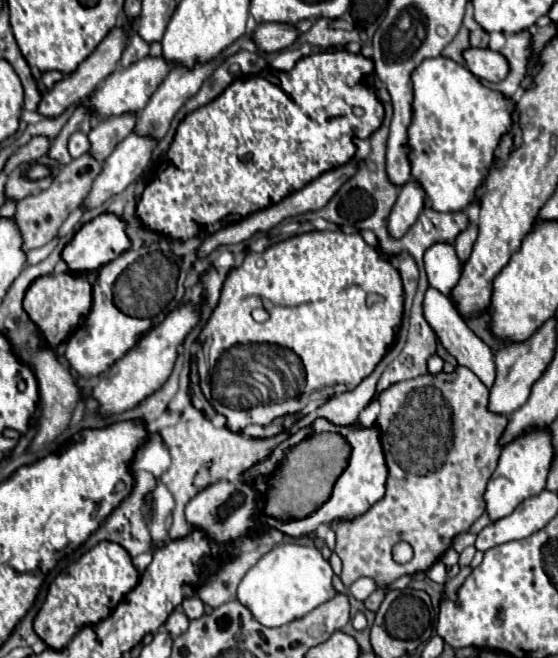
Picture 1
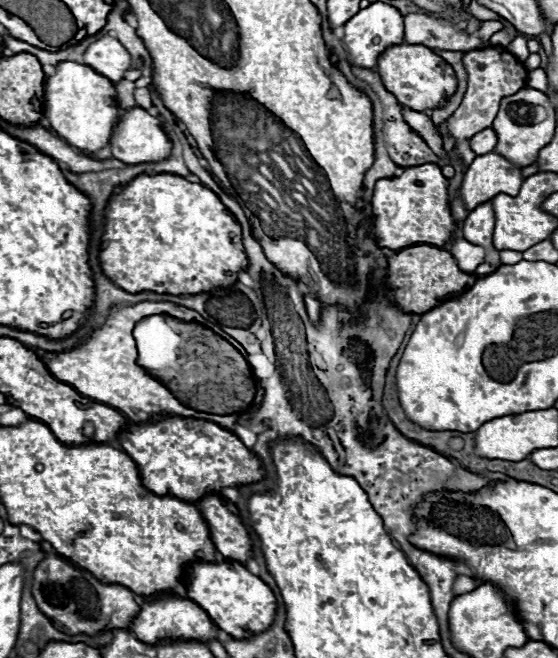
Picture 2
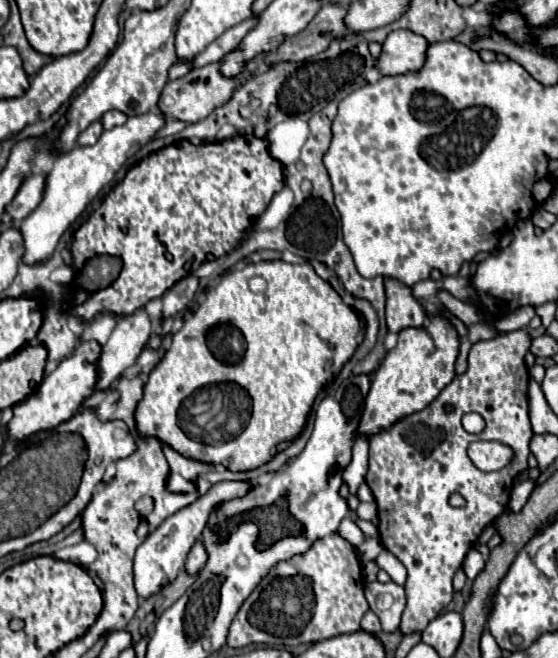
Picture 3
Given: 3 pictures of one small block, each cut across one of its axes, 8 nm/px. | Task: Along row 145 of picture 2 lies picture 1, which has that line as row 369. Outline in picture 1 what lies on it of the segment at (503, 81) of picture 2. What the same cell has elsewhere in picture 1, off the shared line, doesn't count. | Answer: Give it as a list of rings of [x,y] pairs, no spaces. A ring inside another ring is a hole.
[[[458,366],[452,374],[440,372],[436,376],[424,374],[408,382],[396,382],[378,396],[380,414],[374,426],[380,432],[380,444],[388,466],[386,494],[354,520],[338,520],[332,524],[336,532],[336,554],[342,560],[342,582],[348,588],[360,576],[370,576],[380,588],[388,586],[400,576],[426,572],[452,546],[454,538],[468,532],[468,528],[486,512],[484,490],[496,468],[502,436],[508,426],[508,416],[488,410],[488,388],[466,366]],[[396,542],[408,542],[414,548],[414,558],[408,564],[396,564],[390,548]]]

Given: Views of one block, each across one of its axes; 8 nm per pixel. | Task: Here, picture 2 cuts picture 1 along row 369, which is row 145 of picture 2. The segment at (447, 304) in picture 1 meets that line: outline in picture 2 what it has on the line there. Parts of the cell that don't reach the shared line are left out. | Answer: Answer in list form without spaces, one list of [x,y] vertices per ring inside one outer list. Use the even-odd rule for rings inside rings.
[[[486,128],[470,138],[470,148],[478,156],[480,156],[480,152],[492,152],[494,146],[496,146],[496,134],[492,128]]]

